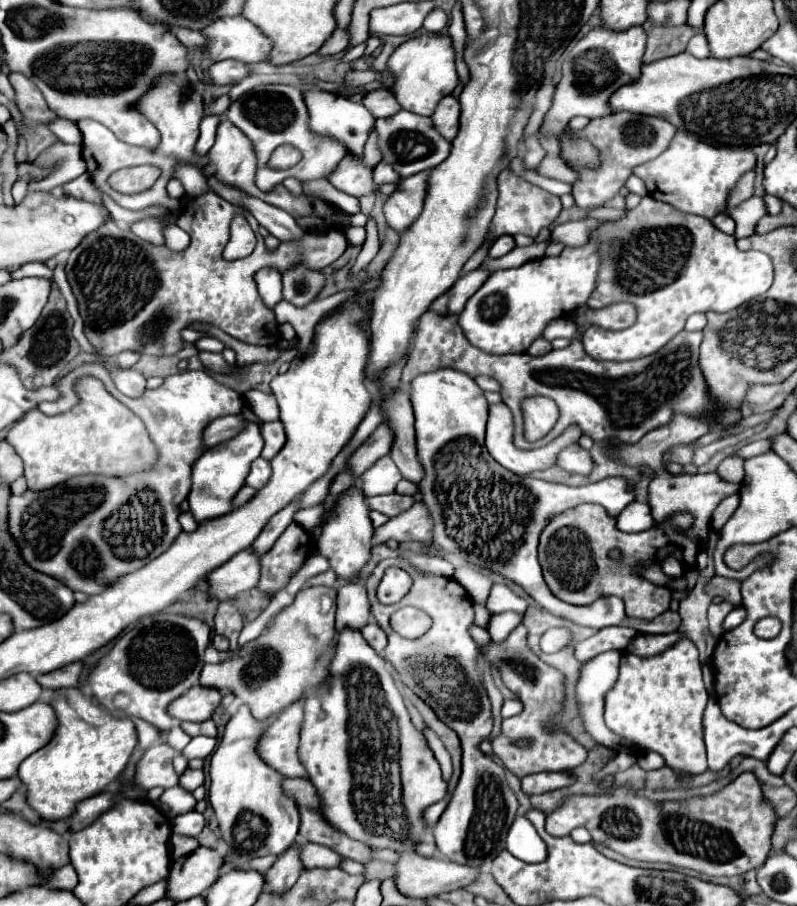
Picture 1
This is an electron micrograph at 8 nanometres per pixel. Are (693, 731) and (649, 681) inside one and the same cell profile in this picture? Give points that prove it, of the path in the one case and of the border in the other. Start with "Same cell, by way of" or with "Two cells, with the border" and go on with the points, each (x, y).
Same cell, by way of (688, 734), (676, 719)

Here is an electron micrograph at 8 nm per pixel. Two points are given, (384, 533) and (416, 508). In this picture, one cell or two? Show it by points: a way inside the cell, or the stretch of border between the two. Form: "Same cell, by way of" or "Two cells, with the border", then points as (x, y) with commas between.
Same cell, by way of (401, 524)

